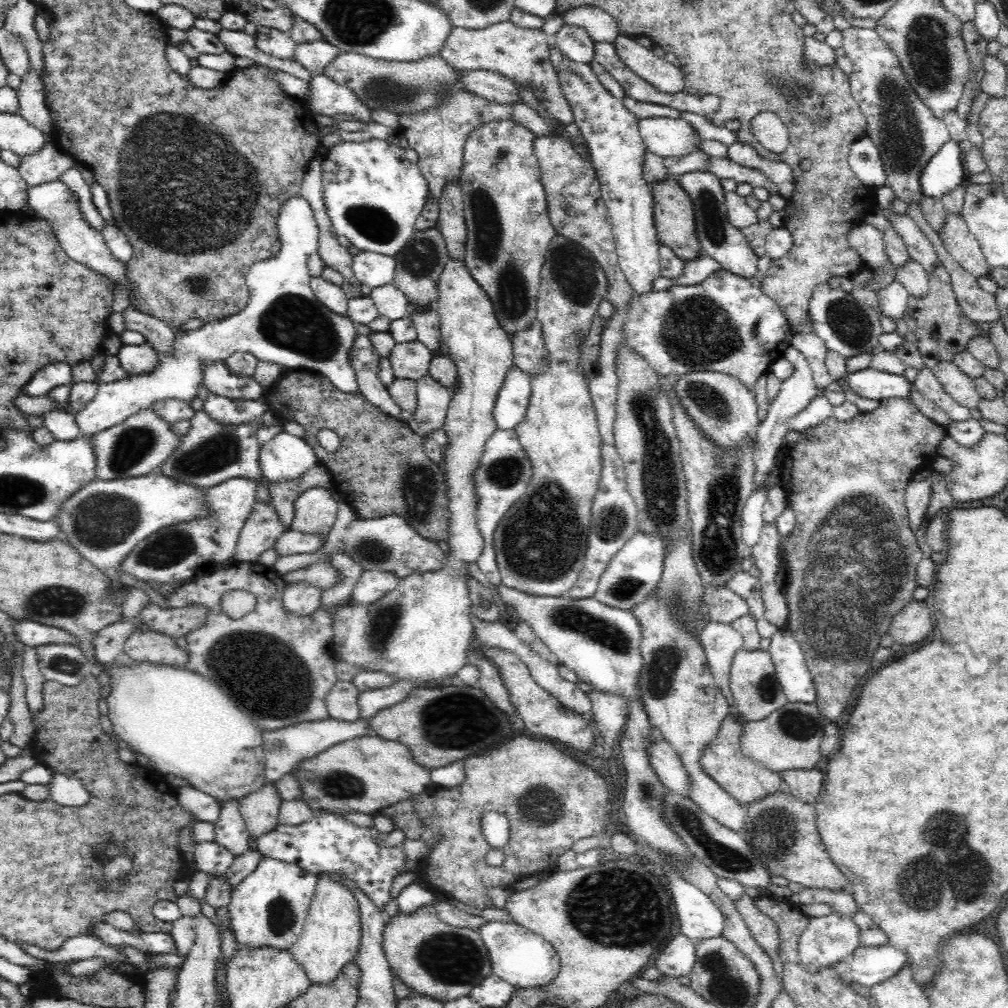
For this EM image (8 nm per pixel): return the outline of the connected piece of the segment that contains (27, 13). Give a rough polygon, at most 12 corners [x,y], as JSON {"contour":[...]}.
{"contour":[[37,5],[10,7],[4,29],[25,47],[29,64],[44,82],[46,60],[35,30]]}

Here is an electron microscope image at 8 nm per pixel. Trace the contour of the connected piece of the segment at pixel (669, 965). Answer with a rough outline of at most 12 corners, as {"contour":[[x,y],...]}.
{"contour":[[674,936],[656,958],[663,976],[691,975],[696,941]]}

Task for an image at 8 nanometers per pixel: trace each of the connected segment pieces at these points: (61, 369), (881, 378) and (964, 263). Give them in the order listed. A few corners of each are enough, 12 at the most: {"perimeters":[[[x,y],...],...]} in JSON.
{"perimeters":[[[47,364],[20,388],[36,398],[72,384],[70,365]],[[868,367],[836,382],[862,398],[910,398],[904,375]],[[946,210],[944,249],[975,277],[991,268],[961,214]]]}

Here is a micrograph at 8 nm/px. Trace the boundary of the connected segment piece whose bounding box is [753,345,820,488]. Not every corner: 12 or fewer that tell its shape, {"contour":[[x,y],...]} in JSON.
{"contour":[[792,345],[792,374],[770,400],[757,427],[753,488],[768,482],[785,450],[786,420],[820,390],[810,363]]}

